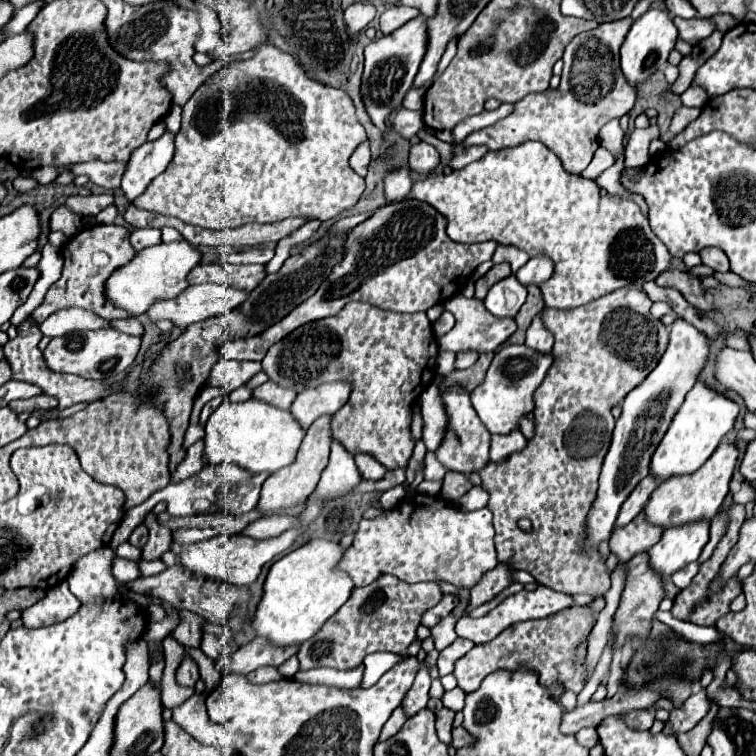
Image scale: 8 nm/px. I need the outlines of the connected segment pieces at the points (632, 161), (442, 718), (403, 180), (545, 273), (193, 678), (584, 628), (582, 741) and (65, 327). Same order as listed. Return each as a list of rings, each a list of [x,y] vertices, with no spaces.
[[[658,125],[646,129],[635,129],[630,135],[624,149],[624,165],[626,168],[639,167],[650,160],[649,145],[653,138],[660,136]]]
[[[441,708],[437,712],[437,722],[435,722],[435,728],[437,728],[437,736],[441,742],[449,744],[451,742],[451,724],[453,724],[453,716],[455,712],[453,710],[447,710],[447,708]]]
[[[399,166],[395,170],[389,170],[383,180],[385,180],[385,200],[387,200],[387,204],[403,202],[403,200],[409,198],[411,176],[409,176],[407,166]]]
[[[537,254],[537,256],[531,256],[529,262],[517,270],[515,276],[517,276],[517,280],[523,286],[527,286],[527,284],[545,282],[551,274],[553,274],[553,262],[551,262],[551,258]]]
[[[185,656],[179,670],[177,670],[177,682],[181,686],[191,686],[193,688],[197,684],[197,680],[199,680],[199,668],[197,668],[197,664],[191,656]]]
[[[571,606],[543,620],[517,622],[515,626],[503,630],[495,640],[473,646],[463,658],[457,660],[453,672],[457,678],[457,686],[465,694],[471,694],[479,688],[481,680],[495,670],[515,672],[519,668],[527,668],[539,676],[541,686],[549,690],[553,700],[559,700],[559,696],[565,690],[579,694],[585,686],[587,670],[585,670],[585,656],[577,658],[577,648],[589,642],[595,622],[597,622],[597,614],[589,606]]]
[[[583,728],[581,732],[577,732],[575,737],[580,745],[587,747],[588,749],[591,749],[599,742],[596,728]]]
[[[65,308],[61,312],[51,314],[41,326],[41,332],[49,338],[63,336],[73,330],[99,330],[99,328],[111,328],[111,322],[105,318],[99,318],[95,312],[79,310],[79,308]]]

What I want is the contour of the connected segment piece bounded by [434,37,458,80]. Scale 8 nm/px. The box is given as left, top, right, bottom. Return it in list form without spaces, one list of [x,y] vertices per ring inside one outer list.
[[[455,37],[447,45],[447,48],[438,64],[438,70],[437,70],[437,74],[435,75],[434,80],[437,79],[444,72],[445,68],[447,68],[449,63],[455,56],[456,51],[457,51],[457,40],[458,38]]]

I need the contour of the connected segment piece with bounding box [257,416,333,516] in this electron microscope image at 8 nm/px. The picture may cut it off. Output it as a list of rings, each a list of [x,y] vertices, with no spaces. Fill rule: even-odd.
[[[323,416],[323,418],[317,418],[311,428],[307,430],[299,450],[297,450],[297,456],[295,456],[295,462],[283,470],[277,470],[275,474],[271,474],[265,484],[263,484],[263,490],[261,490],[261,500],[259,500],[259,510],[265,514],[265,516],[271,516],[275,514],[279,508],[287,508],[287,506],[293,506],[305,498],[309,498],[319,482],[319,476],[323,472],[323,468],[327,466],[329,462],[329,448],[331,448],[331,418],[333,416]]]

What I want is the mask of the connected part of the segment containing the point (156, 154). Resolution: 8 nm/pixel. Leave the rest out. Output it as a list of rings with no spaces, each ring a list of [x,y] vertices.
[[[165,132],[159,140],[145,142],[131,154],[127,172],[121,180],[121,190],[129,202],[143,194],[153,178],[157,178],[167,168],[173,158],[173,138],[173,134]]]

